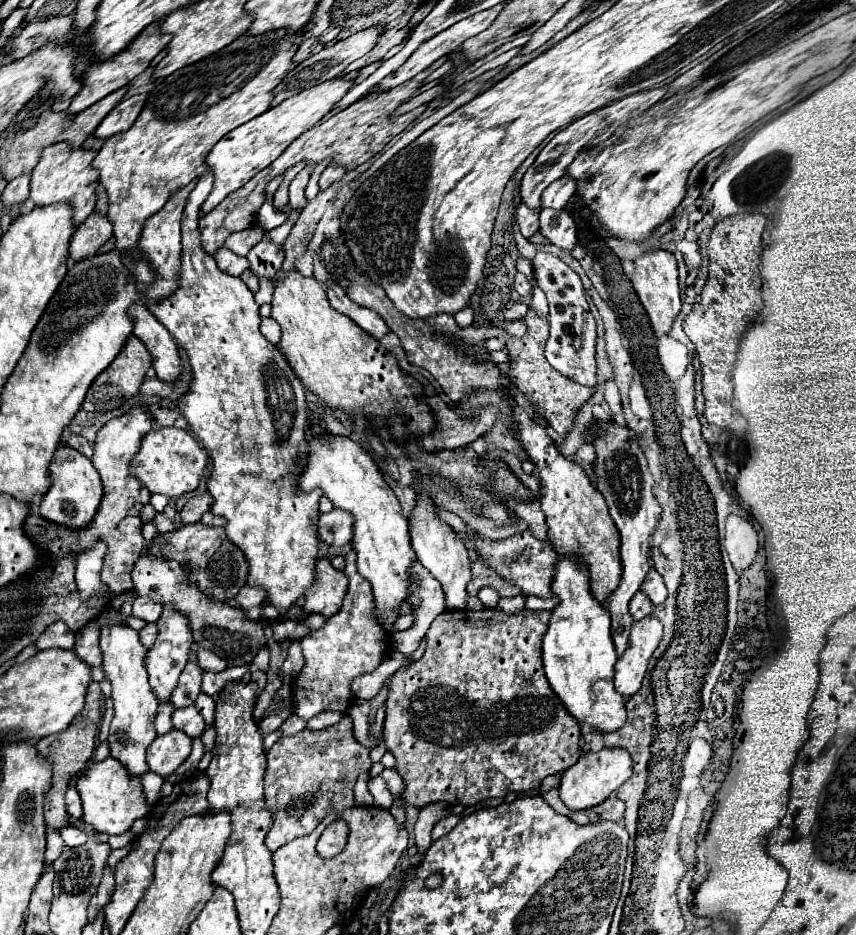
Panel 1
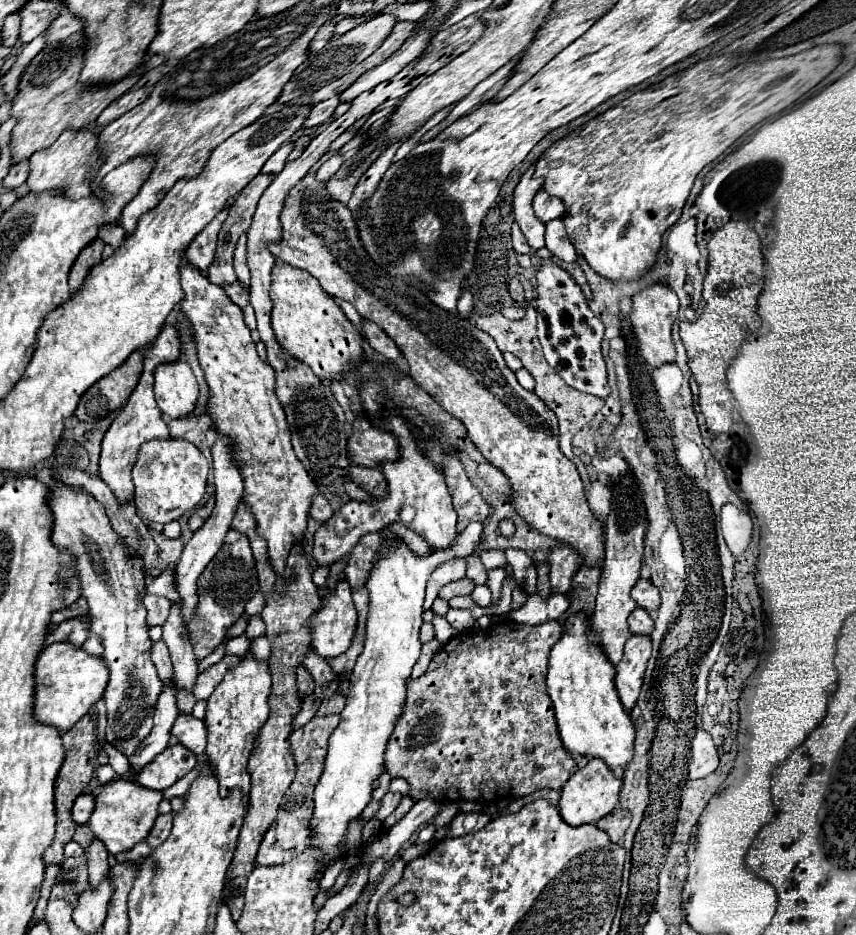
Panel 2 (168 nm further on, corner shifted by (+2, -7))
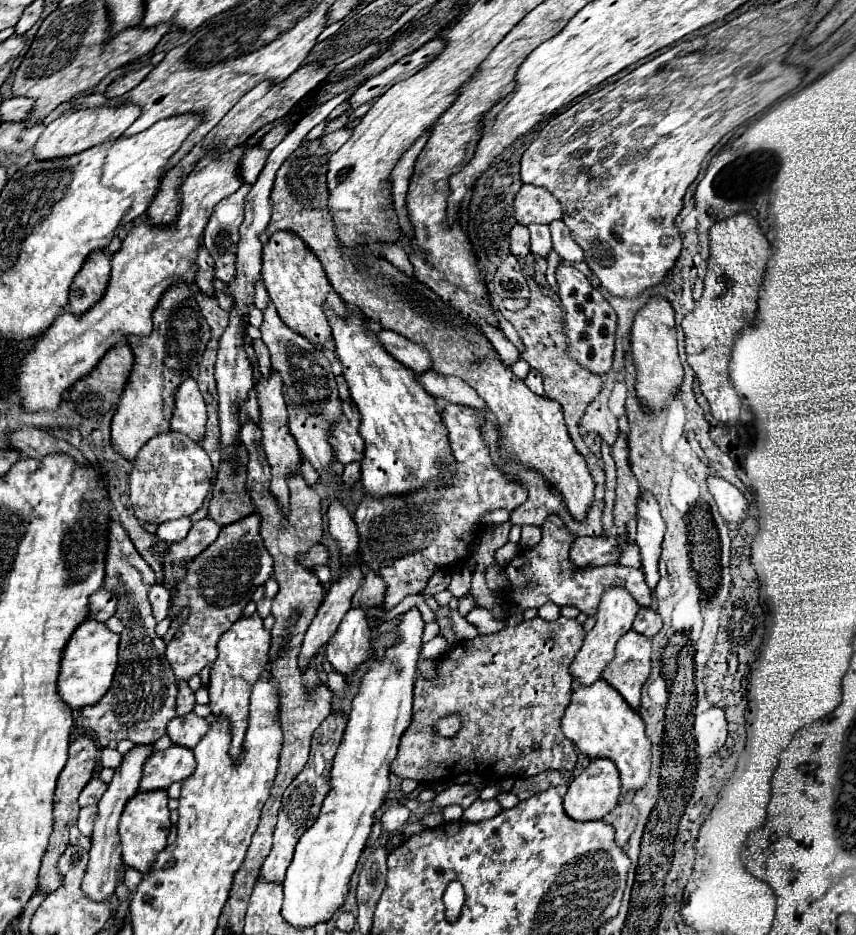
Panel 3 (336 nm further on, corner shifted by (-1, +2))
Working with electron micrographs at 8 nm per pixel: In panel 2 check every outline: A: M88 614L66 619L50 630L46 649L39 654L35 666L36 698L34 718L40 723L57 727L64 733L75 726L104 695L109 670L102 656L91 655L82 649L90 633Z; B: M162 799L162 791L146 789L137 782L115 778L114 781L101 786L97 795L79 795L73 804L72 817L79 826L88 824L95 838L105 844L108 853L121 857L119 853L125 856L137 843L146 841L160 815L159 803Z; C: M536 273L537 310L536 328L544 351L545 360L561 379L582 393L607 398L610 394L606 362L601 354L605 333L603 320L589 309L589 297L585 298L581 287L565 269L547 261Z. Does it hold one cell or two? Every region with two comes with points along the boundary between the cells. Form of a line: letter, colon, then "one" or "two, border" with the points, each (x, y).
A: two, border (46, 646), (60, 640), (68, 640), (81, 647)
B: two, border (96, 795), (93, 809), (88, 823)
C: one

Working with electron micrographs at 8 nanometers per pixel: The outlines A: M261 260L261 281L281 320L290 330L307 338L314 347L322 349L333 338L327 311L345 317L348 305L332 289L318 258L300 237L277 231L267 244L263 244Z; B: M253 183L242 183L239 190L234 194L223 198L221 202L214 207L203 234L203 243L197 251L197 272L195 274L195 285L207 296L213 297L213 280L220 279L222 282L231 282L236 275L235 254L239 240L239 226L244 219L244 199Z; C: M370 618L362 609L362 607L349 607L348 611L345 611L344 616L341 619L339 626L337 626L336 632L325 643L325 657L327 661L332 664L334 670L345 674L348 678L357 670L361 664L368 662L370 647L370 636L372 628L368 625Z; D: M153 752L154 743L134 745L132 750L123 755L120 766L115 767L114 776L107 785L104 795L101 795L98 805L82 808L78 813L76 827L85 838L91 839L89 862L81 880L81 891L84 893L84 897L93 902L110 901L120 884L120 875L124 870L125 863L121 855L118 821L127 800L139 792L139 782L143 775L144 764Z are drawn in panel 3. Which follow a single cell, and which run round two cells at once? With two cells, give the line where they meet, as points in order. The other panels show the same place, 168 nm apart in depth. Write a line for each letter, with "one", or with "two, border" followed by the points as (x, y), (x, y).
A: one
B: two, border (202, 245), (207, 249), (212, 259), (212, 269), (215, 278)
C: one
D: two, border (97, 806), (97, 815), (92, 828), (91, 838)

